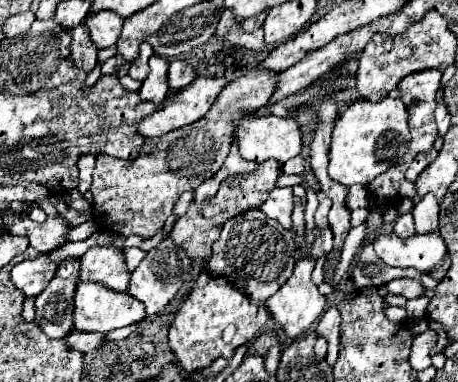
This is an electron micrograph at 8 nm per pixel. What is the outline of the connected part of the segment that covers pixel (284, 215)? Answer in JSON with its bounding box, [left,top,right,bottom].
[260,188,294,232]

